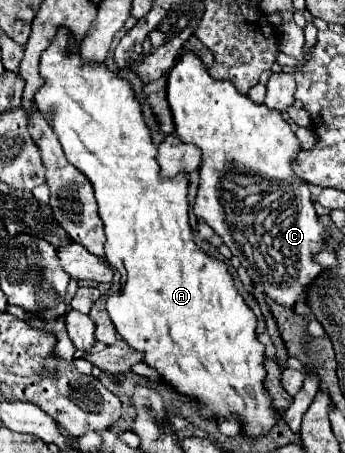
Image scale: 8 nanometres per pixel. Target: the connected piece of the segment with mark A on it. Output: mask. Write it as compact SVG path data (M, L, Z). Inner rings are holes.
M65 28L57 30L53 42L41 54L39 74L43 86L35 94L35 104L57 134L67 160L93 184L107 234L105 260L121 272L121 294L115 300L107 298L107 312L119 336L131 348L145 352L143 362L157 368L167 384L195 396L205 406L203 416L223 420L237 414L247 436L267 434L275 424L275 410L263 388L265 346L255 334L255 314L237 292L227 264L205 254L195 244L187 202L189 176L181 172L173 178L161 178L161 168L155 160L157 146L151 140L151 130L133 84L115 70L109 70L105 62L85 62L77 40Z

